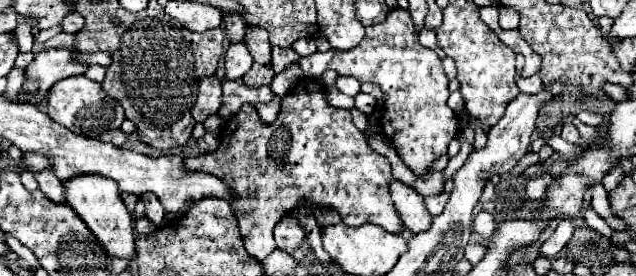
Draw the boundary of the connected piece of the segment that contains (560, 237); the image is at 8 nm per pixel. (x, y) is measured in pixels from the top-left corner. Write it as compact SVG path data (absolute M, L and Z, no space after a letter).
M561 219L553 235L540 248L541 254L547 257L555 257L567 245L573 231L573 219Z

